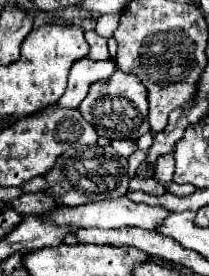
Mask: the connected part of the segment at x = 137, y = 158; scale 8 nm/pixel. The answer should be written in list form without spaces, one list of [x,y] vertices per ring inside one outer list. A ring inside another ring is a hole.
[[[137,150],[128,158],[128,176],[133,178],[136,175],[138,166],[144,162],[148,150]]]

